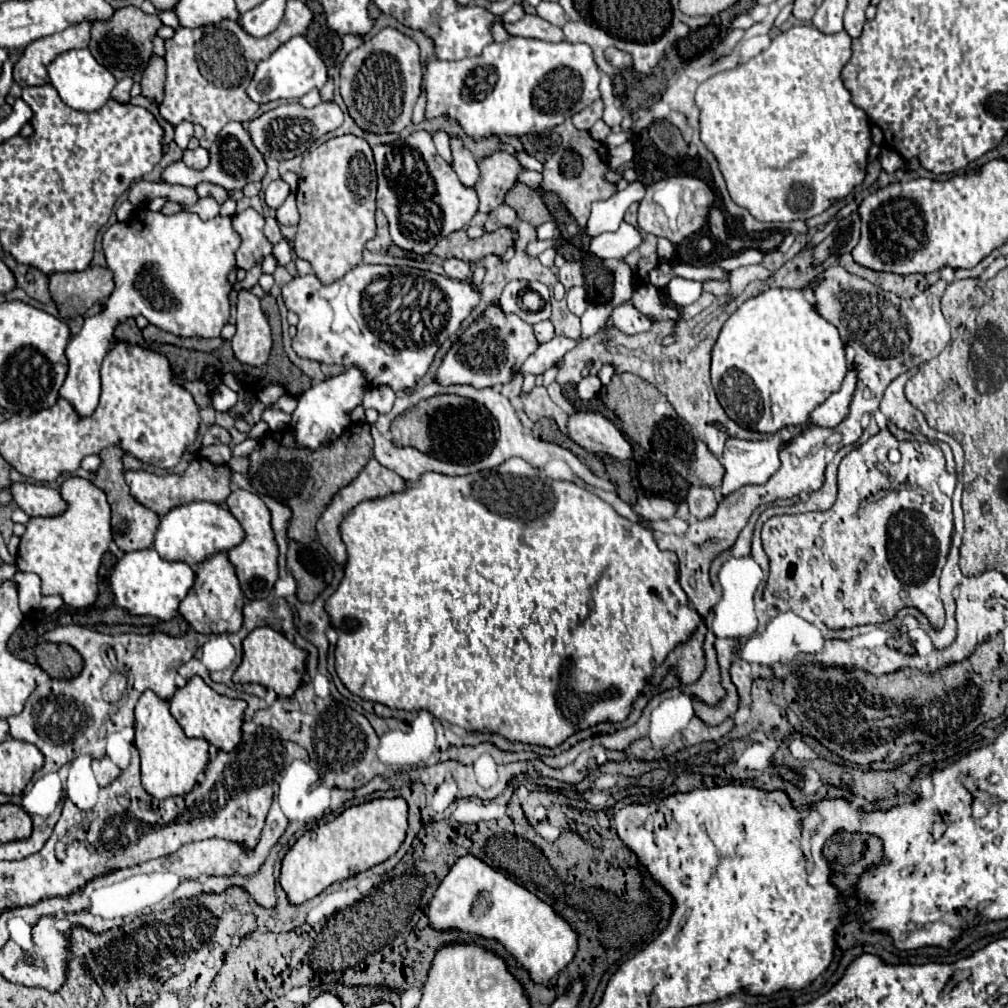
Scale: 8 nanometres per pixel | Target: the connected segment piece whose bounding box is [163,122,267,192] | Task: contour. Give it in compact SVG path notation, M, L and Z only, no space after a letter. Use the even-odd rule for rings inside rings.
M229 122L217 136L217 140L213 142L213 146L209 148L209 166L203 170L193 170L193 168L183 168L183 162L177 160L175 164L171 164L165 172L163 172L163 182L169 184L181 184L181 186L191 186L195 188L199 182L211 182L211 184L219 184L221 188L225 188L227 192L233 190L243 190L245 184L249 182L257 182L263 180L263 176L267 174L267 164L263 154L255 148L255 144L251 144L251 136L249 132L243 128L243 124L239 122Z

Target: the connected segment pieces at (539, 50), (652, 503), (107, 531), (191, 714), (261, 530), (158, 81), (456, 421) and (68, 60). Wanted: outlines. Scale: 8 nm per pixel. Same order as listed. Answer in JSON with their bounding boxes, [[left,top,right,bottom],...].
[[421,36,601,142],[633,496,677,522],[17,478,113,610],[169,676,247,752],[227,490,279,600],[141,56,165,104],[391,394,495,464],[49,50,115,112]]

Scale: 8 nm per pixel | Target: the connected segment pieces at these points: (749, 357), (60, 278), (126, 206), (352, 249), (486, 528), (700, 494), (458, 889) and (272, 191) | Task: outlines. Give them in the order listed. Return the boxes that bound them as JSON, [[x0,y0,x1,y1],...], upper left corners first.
[[711,288,847,434],[49,266,113,318],[115,200,136,222],[293,136,377,284],[325,458,701,748],[687,486,719,520],[429,856,577,984],[265,180,291,208]]

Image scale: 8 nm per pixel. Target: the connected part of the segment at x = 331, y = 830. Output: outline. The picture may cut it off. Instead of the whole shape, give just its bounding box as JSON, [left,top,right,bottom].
[281,798,407,904]

